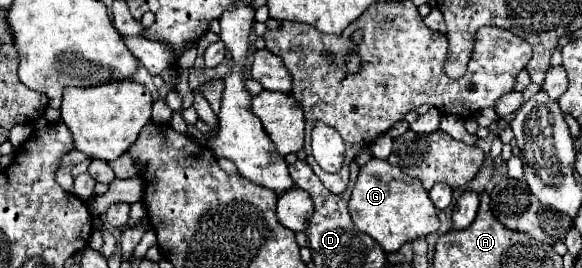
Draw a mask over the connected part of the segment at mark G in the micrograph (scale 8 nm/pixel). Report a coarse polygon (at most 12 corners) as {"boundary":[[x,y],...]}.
{"boundary":[[386,160],[360,168],[354,226],[386,252],[436,232],[420,180]]}

